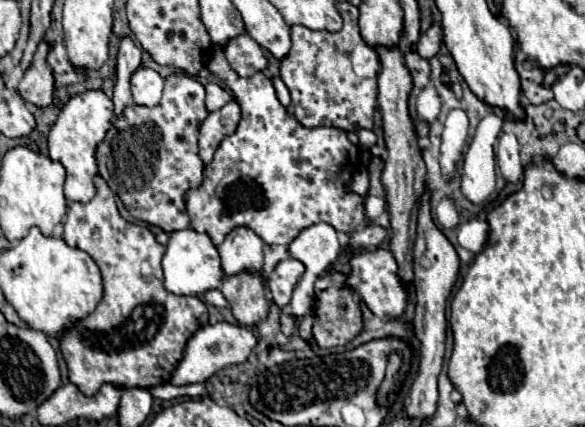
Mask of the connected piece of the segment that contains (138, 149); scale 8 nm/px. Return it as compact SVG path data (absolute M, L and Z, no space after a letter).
M170 75L164 85L164 95L154 107L132 105L126 107L124 113L116 119L116 123L106 133L106 139L98 145L96 159L98 169L108 187L122 199L124 207L132 217L142 219L150 225L164 229L166 233L185 229L190 225L189 216L184 216L184 195L188 189L196 189L202 183L204 163L198 155L198 129L200 123L208 117L204 107L204 87L192 77L186 75Z

